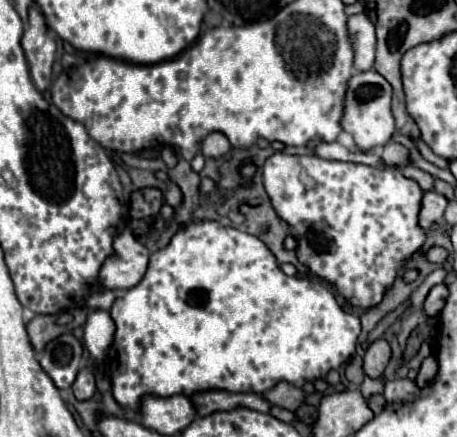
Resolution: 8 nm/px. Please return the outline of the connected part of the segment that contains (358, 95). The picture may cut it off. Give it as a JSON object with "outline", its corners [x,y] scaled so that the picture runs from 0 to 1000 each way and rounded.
{"outline":[[[796,162],[796,167],[779,167],[766,190],[761,190],[761,208],[757,208],[757,227],[753,227],[753,272],[748,272],[748,291],[753,300],[770,304],[779,332],[796,346],[823,336],[823,332],[840,332],[858,304],[862,304],[862,268],[853,254],[853,227],[858,227],[858,204],[849,195],[849,185],[814,162]]]}

